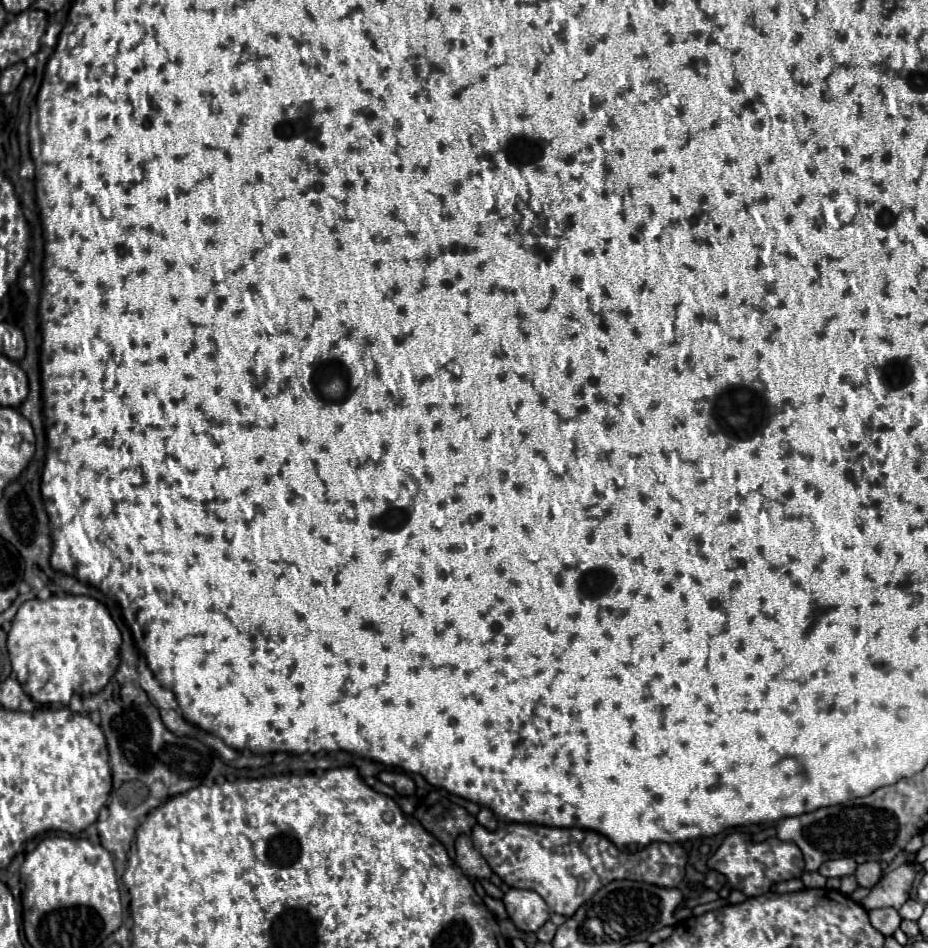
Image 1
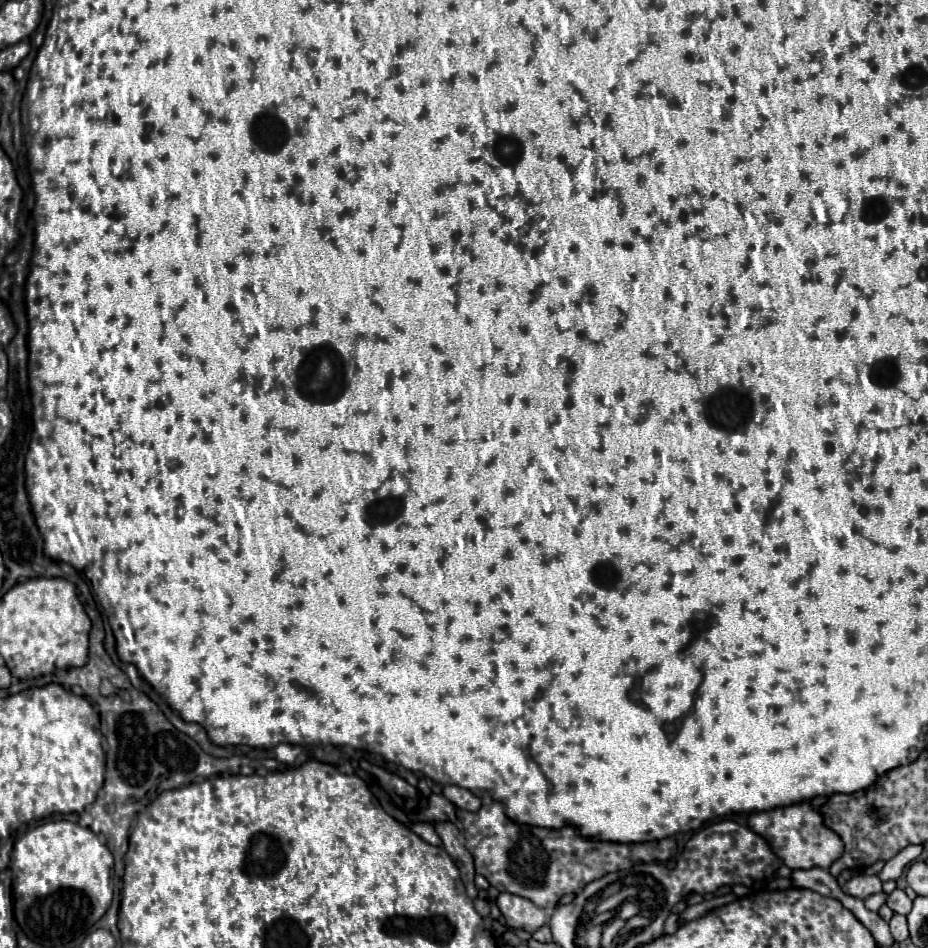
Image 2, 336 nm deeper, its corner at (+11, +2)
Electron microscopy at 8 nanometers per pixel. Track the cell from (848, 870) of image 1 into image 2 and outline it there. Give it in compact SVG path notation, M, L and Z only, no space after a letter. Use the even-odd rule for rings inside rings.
M794 804L786 808L774 808L760 814L752 814L748 826L754 832L760 832L770 844L772 850L784 860L786 866L792 870L808 870L808 868L824 868L828 870L844 852L842 840L822 824L820 812L816 812L810 804Z

